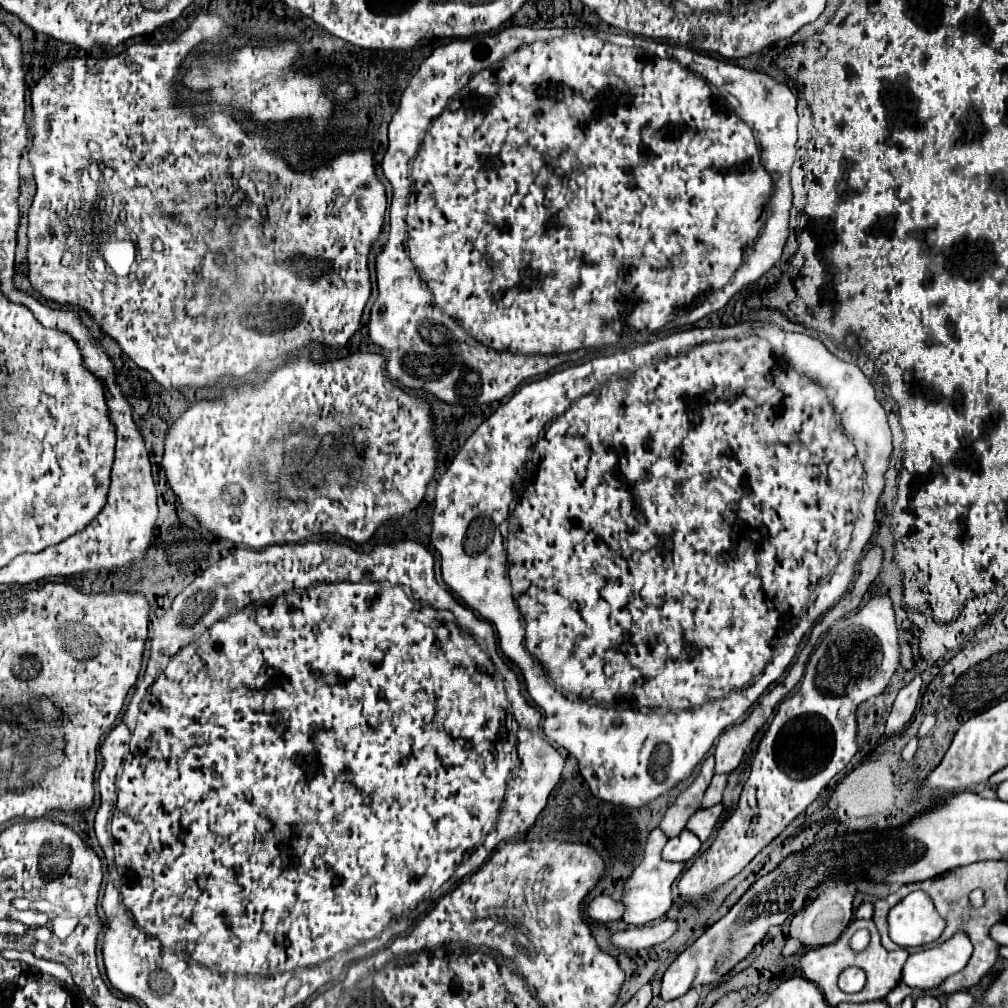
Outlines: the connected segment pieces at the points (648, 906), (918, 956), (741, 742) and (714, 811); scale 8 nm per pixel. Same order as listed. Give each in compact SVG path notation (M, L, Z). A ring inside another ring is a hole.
M653 829L647 837L643 861L623 881L623 891L621 891L621 903L625 905L623 921L629 925L647 925L649 921L655 921L661 915L665 915L669 911L669 907L673 905L671 883L683 871L685 863L669 863L669 861L661 859L661 849L665 847L665 841L667 841L667 837L659 829Z
M959 931L943 945L909 955L903 969L903 983L927 991L939 987L949 975L963 971L973 955L973 943L967 933Z
M759 703L751 709L749 717L741 723L731 725L719 735L715 745L715 773L731 773L741 763L745 749L759 731Z
M713 805L713 807L709 807L709 809L699 809L699 811L693 813L691 819L687 821L687 829L689 829L691 833L695 833L695 835L701 839L701 843L705 843L705 841L709 839L711 831L713 831L715 823L719 821L721 813L723 813L723 805Z

